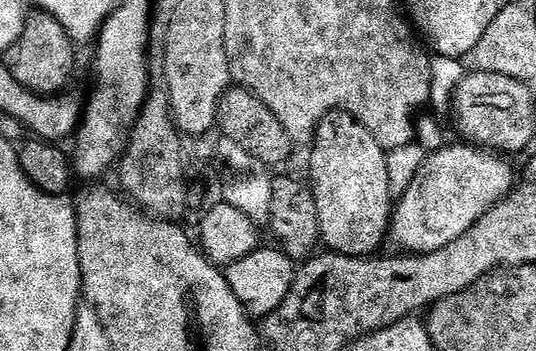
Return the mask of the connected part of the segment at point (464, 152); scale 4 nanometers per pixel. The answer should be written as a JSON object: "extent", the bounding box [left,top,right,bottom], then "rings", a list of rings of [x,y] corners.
{"extent":[390,144,518,254],"rings":[[[459,144],[460,146],[445,145],[443,149],[435,153],[429,153],[424,159],[418,173],[411,182],[403,187],[404,195],[399,195],[392,212],[392,224],[390,238],[401,246],[401,251],[413,254],[433,254],[436,250],[446,248],[458,236],[462,236],[480,219],[486,212],[490,212],[492,206],[496,206],[502,199],[512,193],[518,182],[518,174],[512,171],[512,166],[507,157],[493,152],[487,148],[481,148],[471,144]]]}

